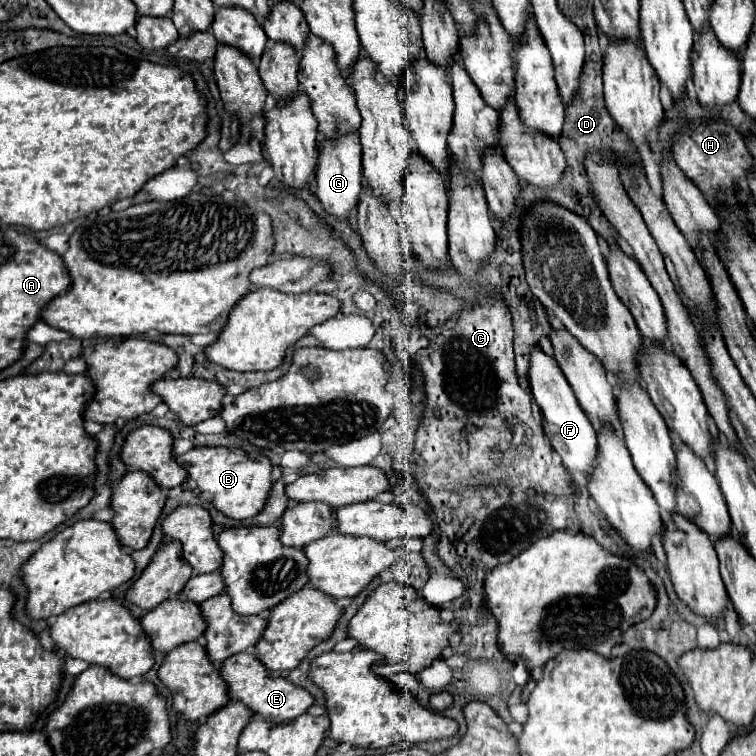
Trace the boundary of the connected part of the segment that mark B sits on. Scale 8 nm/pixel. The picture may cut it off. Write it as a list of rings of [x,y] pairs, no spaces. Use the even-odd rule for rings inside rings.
[[[193,448],[177,458],[179,464],[187,464],[189,478],[197,482],[197,488],[213,496],[213,506],[229,518],[253,518],[257,516],[273,488],[273,464],[265,454],[245,452],[241,448]]]

